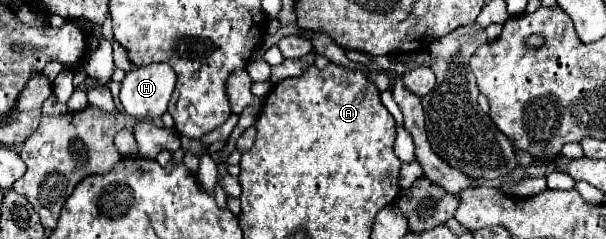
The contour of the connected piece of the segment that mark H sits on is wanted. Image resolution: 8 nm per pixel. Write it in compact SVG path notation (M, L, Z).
M167 63L131 69L121 83L121 105L129 115L151 121L167 111L167 103L175 89L175 71Z

